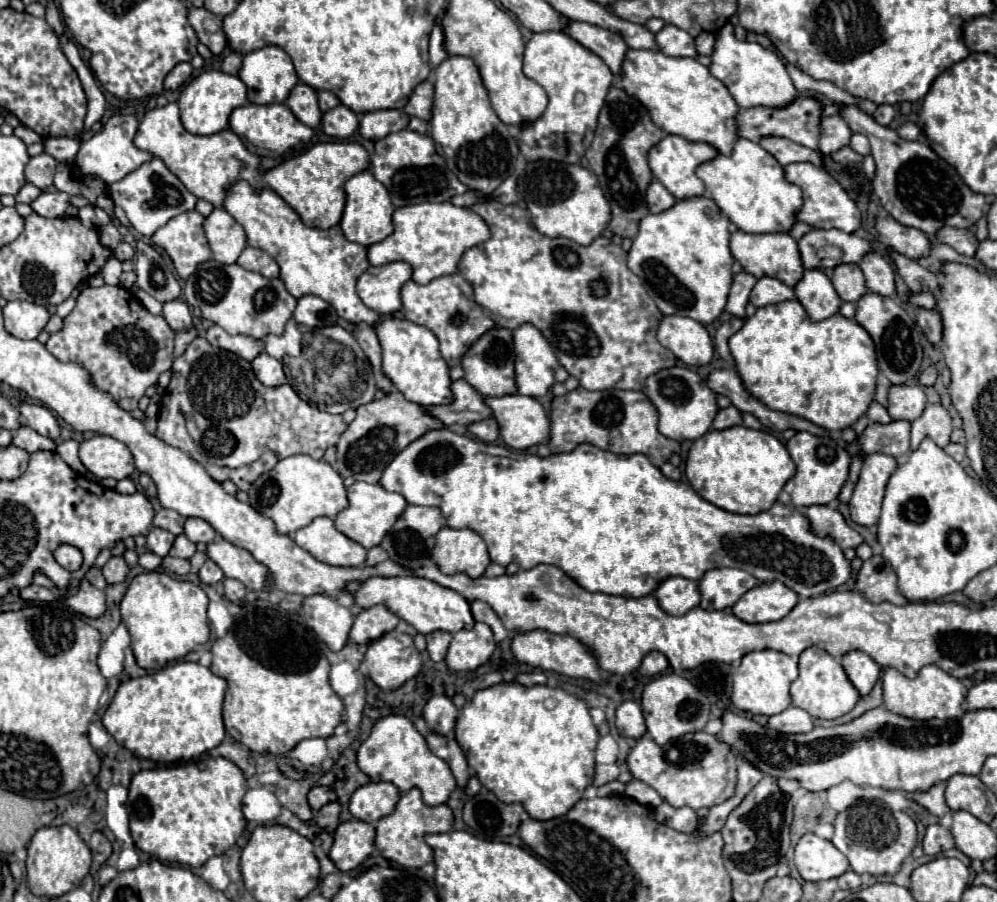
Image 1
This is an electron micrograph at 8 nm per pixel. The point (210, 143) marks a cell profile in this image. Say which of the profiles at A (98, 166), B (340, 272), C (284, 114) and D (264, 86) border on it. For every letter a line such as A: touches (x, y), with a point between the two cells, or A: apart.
A: touches (137, 145)
B: touches (235, 183)
C: touches (244, 142)
D: apart

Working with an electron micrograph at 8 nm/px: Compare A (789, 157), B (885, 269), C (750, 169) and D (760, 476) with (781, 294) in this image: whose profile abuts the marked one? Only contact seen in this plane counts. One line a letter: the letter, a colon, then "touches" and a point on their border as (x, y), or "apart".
A: apart
B: apart
C: apart
D: apart

